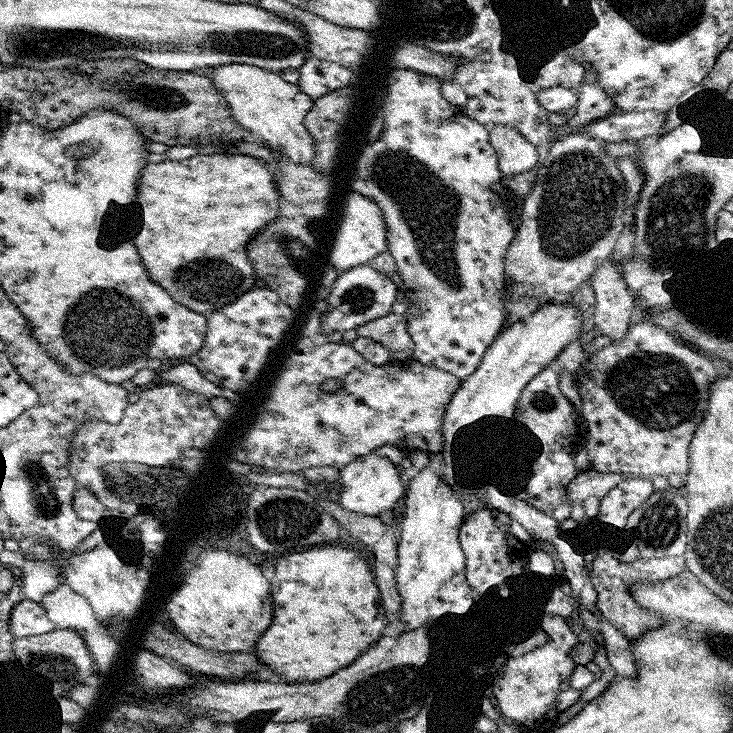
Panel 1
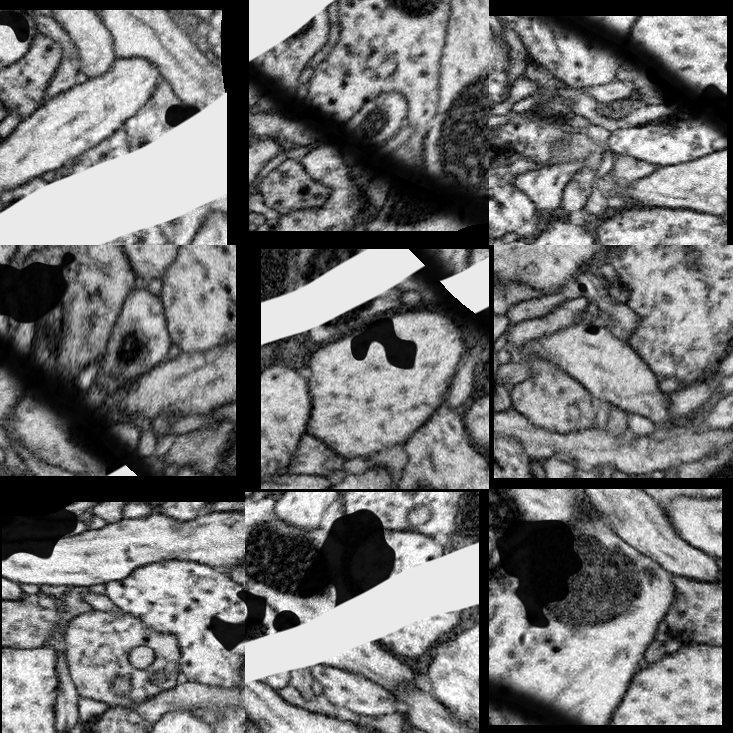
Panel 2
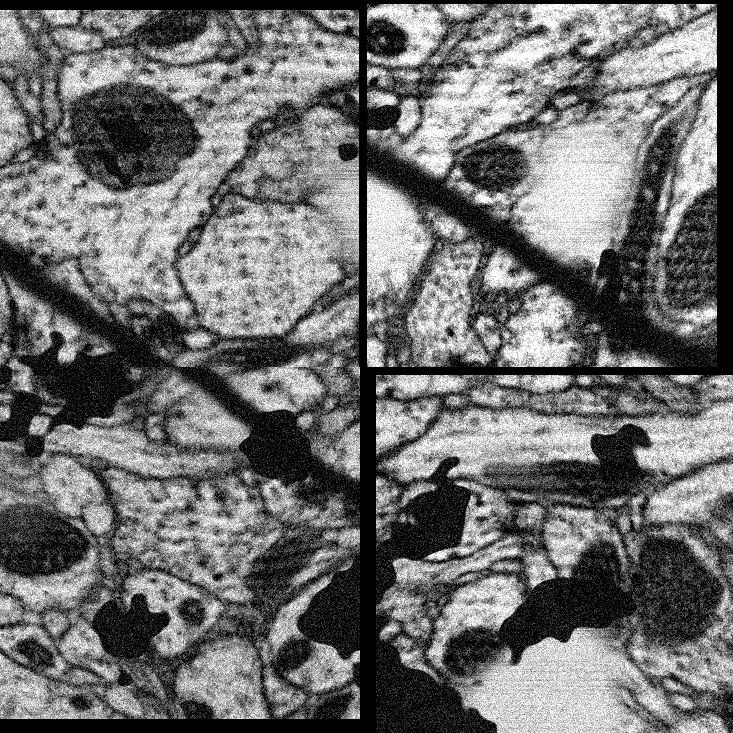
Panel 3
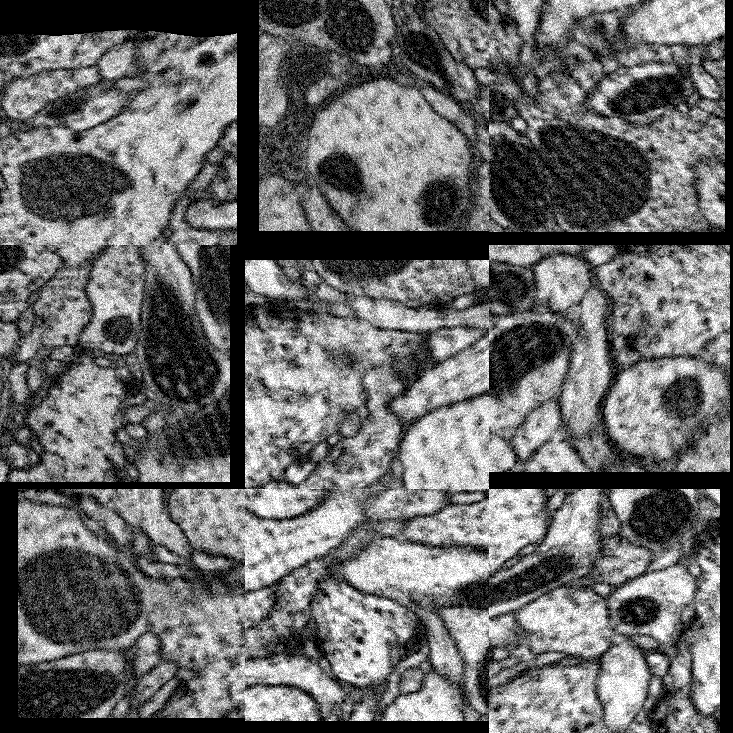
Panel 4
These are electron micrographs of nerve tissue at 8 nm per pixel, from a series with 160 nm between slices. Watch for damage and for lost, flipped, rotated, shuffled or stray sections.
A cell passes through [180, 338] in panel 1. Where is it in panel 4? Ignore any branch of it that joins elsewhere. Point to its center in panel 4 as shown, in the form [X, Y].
[85, 199]

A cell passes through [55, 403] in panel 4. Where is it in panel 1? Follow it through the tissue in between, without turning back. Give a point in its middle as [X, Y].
[528, 685]

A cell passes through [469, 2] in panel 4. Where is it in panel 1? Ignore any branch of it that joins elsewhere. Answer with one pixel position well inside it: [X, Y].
[540, 465]

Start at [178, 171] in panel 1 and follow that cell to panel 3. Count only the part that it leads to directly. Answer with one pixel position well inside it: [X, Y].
[254, 267]

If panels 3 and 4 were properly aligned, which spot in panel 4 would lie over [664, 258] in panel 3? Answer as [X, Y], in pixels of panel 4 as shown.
[195, 314]

